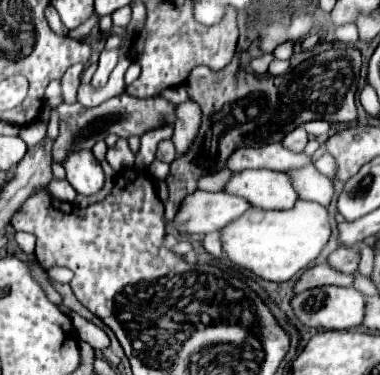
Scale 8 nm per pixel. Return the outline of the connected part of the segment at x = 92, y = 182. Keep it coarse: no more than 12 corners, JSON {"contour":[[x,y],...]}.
{"contour":[[91,150],[63,162],[77,194],[93,196],[105,184]]}

